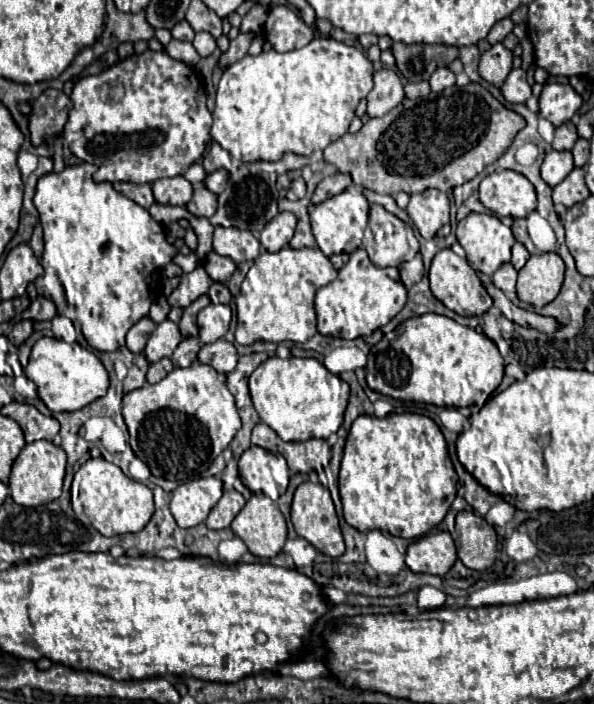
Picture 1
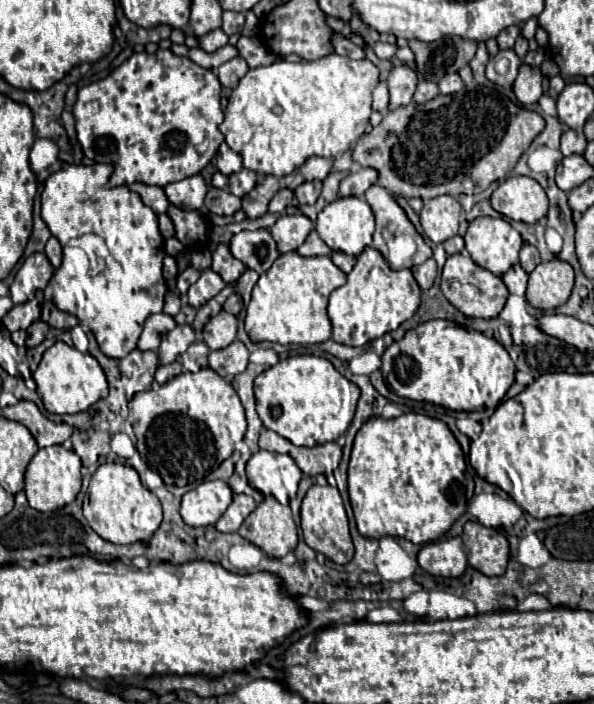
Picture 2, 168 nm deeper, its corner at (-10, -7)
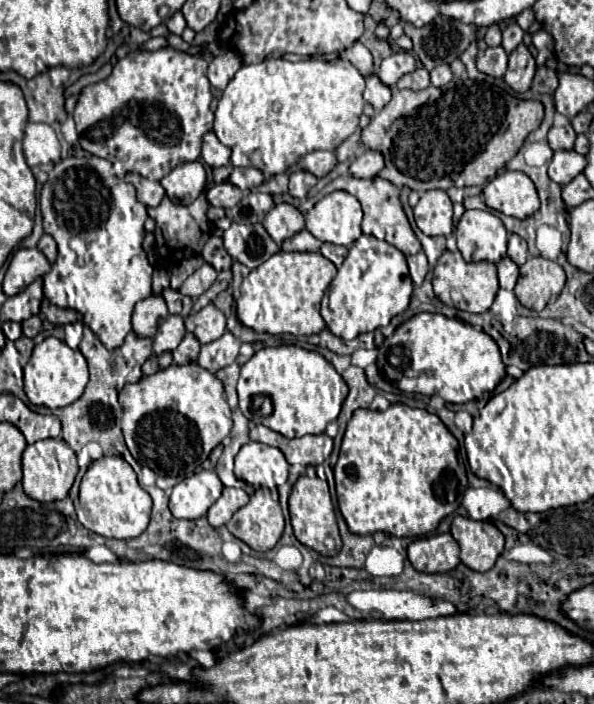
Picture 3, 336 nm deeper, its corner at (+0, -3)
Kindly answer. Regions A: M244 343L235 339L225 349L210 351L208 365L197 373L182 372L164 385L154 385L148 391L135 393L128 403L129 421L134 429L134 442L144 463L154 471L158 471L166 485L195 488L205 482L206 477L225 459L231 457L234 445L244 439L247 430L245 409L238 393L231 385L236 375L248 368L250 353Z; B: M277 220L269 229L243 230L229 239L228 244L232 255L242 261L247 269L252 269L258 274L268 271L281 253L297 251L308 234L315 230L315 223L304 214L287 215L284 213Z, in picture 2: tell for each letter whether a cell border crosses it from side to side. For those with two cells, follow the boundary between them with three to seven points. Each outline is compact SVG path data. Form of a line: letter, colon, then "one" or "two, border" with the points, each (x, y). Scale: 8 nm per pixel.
A: two, border (209, 365), (219, 374), (229, 381)
B: two, border (269, 229), (270, 236), (280, 254)

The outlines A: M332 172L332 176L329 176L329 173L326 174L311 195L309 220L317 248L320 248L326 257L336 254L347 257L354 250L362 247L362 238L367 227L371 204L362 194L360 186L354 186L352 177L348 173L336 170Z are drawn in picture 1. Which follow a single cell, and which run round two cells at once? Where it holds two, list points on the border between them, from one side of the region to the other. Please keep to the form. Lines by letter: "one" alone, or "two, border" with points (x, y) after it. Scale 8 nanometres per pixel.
A: two, border (353, 186), (351, 185), (311, 206)

